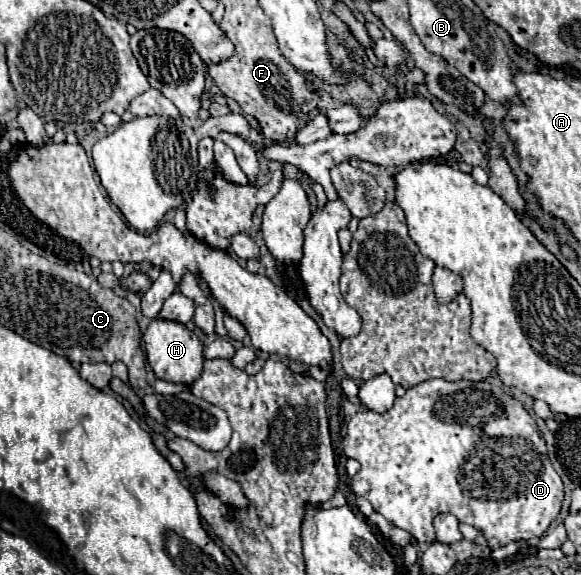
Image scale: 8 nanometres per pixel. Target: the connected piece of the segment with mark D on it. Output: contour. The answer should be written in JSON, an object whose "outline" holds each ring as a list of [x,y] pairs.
{"outline":[[[430,379],[430,381],[424,381],[424,383],[408,389],[404,399],[396,399],[394,407],[390,411],[386,411],[386,413],[379,414],[367,409],[361,410],[348,423],[348,437],[344,439],[344,453],[346,453],[346,457],[352,457],[352,459],[360,461],[360,465],[362,465],[358,475],[352,477],[354,493],[366,497],[380,515],[384,515],[392,525],[412,533],[416,537],[416,541],[426,541],[426,543],[434,541],[432,519],[438,513],[452,513],[452,515],[458,517],[460,523],[468,523],[468,525],[478,527],[486,535],[490,549],[504,547],[510,541],[520,541],[520,539],[528,541],[532,537],[540,537],[542,533],[546,533],[550,523],[558,517],[562,501],[564,501],[562,479],[558,477],[558,473],[554,471],[552,463],[548,461],[546,443],[540,437],[540,433],[538,433],[536,419],[524,409],[524,405],[518,399],[514,399],[502,387],[492,385],[488,381],[472,383],[472,381],[462,379],[462,381],[454,381],[452,383],[452,381],[444,381],[444,379]]]}

